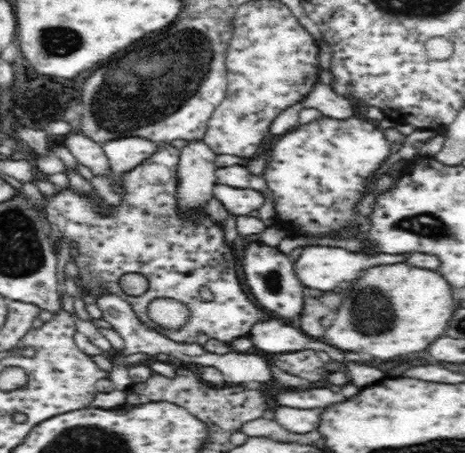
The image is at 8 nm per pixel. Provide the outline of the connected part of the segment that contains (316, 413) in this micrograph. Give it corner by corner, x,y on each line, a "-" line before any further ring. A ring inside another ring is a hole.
274,406
274,420
283,429
293,433
315,431
320,424
321,414
325,407
319,409
297,409
294,407

